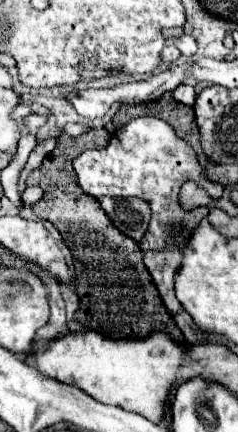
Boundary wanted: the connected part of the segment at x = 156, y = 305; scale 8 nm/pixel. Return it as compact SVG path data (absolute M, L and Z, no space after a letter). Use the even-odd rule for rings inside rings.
M92 129L80 137L62 133L52 153L52 161L42 163L42 167L52 173L38 173L44 177L28 177L26 181L26 185L40 185L44 189L44 197L34 203L32 209L40 219L50 221L60 231L66 247L72 251L76 291L80 297L80 313L76 315L76 319L84 323L84 327L100 331L102 335L114 339L146 337L154 331L164 331L174 337L174 341L184 345L182 331L166 311L152 275L142 263L142 251L138 243L122 235L106 219L106 213L102 211L98 199L86 195L78 187L78 183L74 183L72 161L86 149L102 149L108 141L110 133L106 129Z

